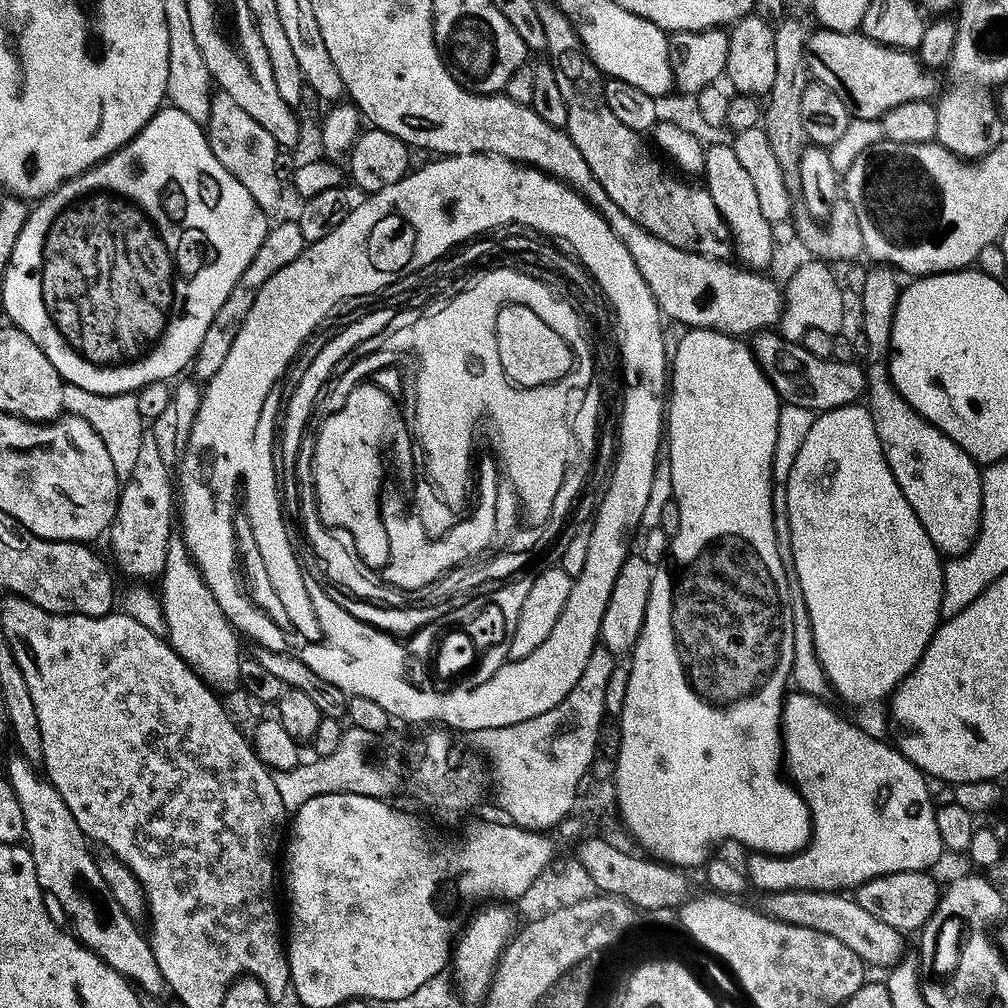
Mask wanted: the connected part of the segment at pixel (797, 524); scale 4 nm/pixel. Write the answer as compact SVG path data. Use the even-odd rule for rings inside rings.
M859 403L830 409L815 417L810 432L802 441L802 446L794 458L790 469L787 489L787 513L790 522L791 549L794 558L794 584L805 599L809 611L810 626L813 630L813 646L818 662L824 671L831 691L837 692L848 704L855 706L876 706L887 701L902 681L910 675L916 663L922 658L928 643L932 641L938 625L941 623L940 603L944 589L944 564L934 542L930 540L918 516L911 509L906 495L899 489L898 482L891 472L879 442L879 434L874 428L874 420L867 407Z

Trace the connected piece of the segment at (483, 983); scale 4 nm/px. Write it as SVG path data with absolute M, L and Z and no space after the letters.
M488 902L481 908L484 909L473 920L471 917L463 925L450 957L450 975L455 981L459 998L465 1005L476 1003L479 1005L487 997L500 956L503 955L517 927L517 913L515 911L512 913L507 903Z

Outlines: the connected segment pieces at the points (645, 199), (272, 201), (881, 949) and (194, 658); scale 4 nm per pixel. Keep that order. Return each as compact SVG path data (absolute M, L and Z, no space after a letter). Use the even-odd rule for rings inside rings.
M552 2L537 3L536 8L538 17L542 20L542 27L546 32L546 56L556 70L558 86L562 89L562 98L566 98L566 118L568 119L566 131L574 142L574 146L578 146L578 150L582 150L582 158L586 158L586 166L590 166L590 170L602 186L602 190L606 190L606 194L610 194L610 202L614 202L614 206L618 206L618 210L622 210L622 214L629 216L638 226L642 226L650 234L662 238L662 242L670 242L670 246L678 246L678 250L702 254L715 260L728 260L734 252L732 232L722 218L718 206L714 206L714 198L710 198L707 187L700 182L691 184L688 181L691 179L677 174L671 167L664 168L665 161L657 155L653 145L641 133L635 132L629 126L624 126L622 122L618 122L614 118L610 106L606 106L604 97L605 77L586 54L578 34L568 21L568 16Z
M220 94L215 97L212 116L220 121L211 125L213 128L212 132L210 128L208 144L214 150L218 162L222 162L222 166L226 166L226 170L230 170L234 178L238 178L238 182L242 182L242 186L250 190L254 202L258 202L263 212L272 214L280 204L280 176L276 173L275 138L265 136L258 122L254 122L254 118L250 118L250 114L246 114L246 110L242 110L242 106L238 106L238 102L234 102L234 98L229 96Z
M782 890L766 892L759 897L759 911L778 922L786 922L796 926L806 926L818 930L822 934L830 934L830 938L838 938L842 946L846 946L865 965L877 964L883 970L892 968L905 955L905 937L894 926L886 926L886 922L878 922L874 914L862 910L851 895L839 892L811 892L810 890Z
M174 534L170 538L170 546L166 550L166 566L164 571L158 577L158 587L160 605L164 610L164 624L166 627L166 639L172 645L180 657L195 668L201 677L213 689L237 687L240 679L240 640L236 637L236 632L232 629L233 621L230 619L227 611L216 601L216 596L212 593L210 585L204 581L205 573L197 566L192 558L187 546L184 545L183 535Z

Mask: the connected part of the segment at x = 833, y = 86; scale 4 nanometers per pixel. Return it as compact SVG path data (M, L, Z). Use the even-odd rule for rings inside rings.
M817 27L816 33L809 35L806 40L806 59L811 79L817 84L826 86L846 102L849 113L858 120L880 120L887 112L894 110L894 106L902 106L902 102L914 102L935 97L935 71L924 67L915 51L902 48L891 48L885 44L874 42L864 35L863 31L835 32L829 28Z

